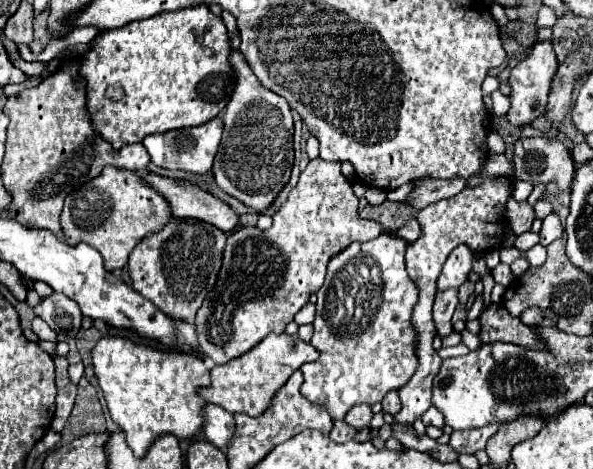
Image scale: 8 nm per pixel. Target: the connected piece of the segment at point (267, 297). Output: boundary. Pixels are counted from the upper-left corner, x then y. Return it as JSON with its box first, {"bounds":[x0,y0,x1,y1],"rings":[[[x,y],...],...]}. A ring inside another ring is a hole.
{"bounds":[194,157,382,365],"rings":[[[320,157],[312,159],[300,173],[300,181],[288,193],[286,203],[278,213],[274,213],[272,219],[274,223],[266,231],[260,231],[258,227],[238,227],[228,235],[218,281],[196,313],[194,325],[198,347],[218,365],[244,355],[268,333],[284,333],[284,327],[294,319],[296,311],[300,311],[308,303],[310,293],[316,293],[320,289],[328,259],[344,251],[344,247],[354,241],[368,241],[382,233],[382,225],[378,221],[362,219],[358,215],[358,197],[352,191],[352,183],[340,173],[340,163],[324,161]]]}

